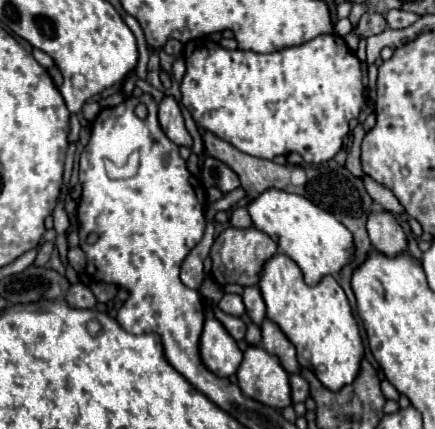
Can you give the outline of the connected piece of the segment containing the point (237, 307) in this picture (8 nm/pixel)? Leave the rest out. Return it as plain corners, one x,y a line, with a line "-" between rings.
224,294
222,300
218,302
218,308
226,314
232,314
232,316
244,314
244,304
242,304
242,298
238,294

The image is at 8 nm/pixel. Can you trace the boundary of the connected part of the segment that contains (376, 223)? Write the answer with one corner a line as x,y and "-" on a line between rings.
388,210
370,212
366,230
368,230
372,246
386,256
396,256
408,248
406,234
404,234
402,226
398,224
396,216
390,214

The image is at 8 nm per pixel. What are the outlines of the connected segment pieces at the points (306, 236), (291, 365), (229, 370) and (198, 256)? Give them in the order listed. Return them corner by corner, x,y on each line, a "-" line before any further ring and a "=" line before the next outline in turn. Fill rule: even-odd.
268,188
260,196
256,196
252,202
248,202
246,208
250,212
254,228
266,232
278,244
278,250
288,254
300,266
304,280
308,284
316,284
326,274
338,274
340,268
352,260
352,234
350,234
350,230
344,224
340,224
330,212
318,208
316,204
306,200
304,196
290,194
290,192
278,190
278,188
=
264,320
264,324
260,328
262,328
262,348
266,352
272,352
274,356
278,356
288,374
300,372
300,364
296,360
296,350
292,346
292,342
280,332
280,328
272,320
=
208,316
200,334
200,358
204,366
220,378
228,378
236,372
242,360
242,352
236,346
236,340
224,332
224,326
=
209,222
206,225
206,230
204,233
204,238
202,242
190,250
190,254
186,256
186,260
182,262
182,270
180,270
180,280
188,286
188,288
200,288
202,280
204,280
204,268
202,268
202,260
208,256
210,252
210,246
215,240
215,224
214,222

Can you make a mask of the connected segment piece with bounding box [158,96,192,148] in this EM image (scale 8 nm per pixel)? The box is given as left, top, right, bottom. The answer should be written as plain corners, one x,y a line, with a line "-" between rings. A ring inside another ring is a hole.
164,96
158,108
158,118
160,118
160,126
166,132
166,136
178,144
178,146
186,146
192,148
192,136
188,134
186,126
184,126
184,118
180,112
178,102
174,100
174,96

